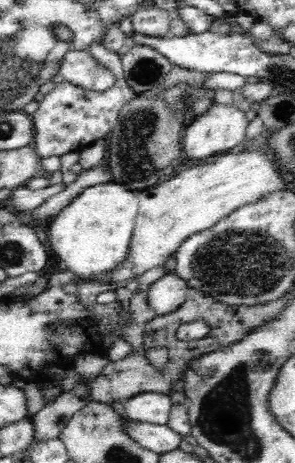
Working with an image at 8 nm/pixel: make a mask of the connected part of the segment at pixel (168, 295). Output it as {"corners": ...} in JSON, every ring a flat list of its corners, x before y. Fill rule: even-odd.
{"corners":[[175,272,166,273,149,288,147,307,156,312,157,316,176,312,186,301,189,290,187,282,178,277]]}

